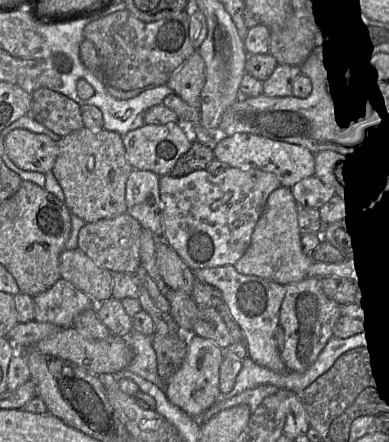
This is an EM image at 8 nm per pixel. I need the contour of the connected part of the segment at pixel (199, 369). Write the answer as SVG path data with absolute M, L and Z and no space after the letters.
M196 334L189 335L189 348L184 362L176 373L167 381L167 397L184 412L198 417L211 407L220 396L220 366L224 350L214 341Z

